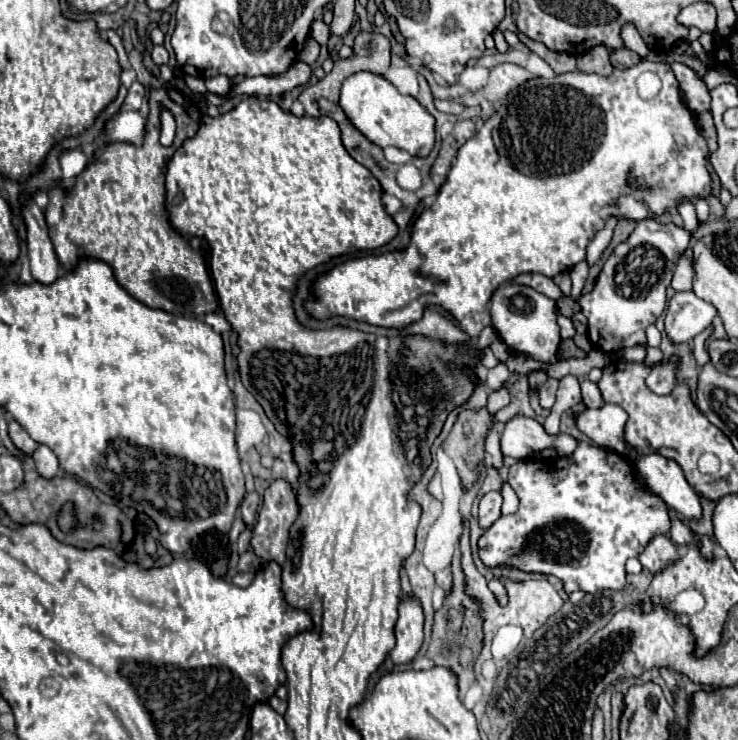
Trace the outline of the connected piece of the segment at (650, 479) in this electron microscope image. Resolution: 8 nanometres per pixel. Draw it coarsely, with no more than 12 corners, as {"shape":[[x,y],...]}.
{"shape":[[638,460],[658,496],[686,520],[702,518],[700,496],[676,460]]}

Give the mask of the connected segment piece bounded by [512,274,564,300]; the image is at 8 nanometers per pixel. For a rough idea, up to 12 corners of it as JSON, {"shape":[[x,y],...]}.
{"shape":[[542,274],[516,276],[514,284],[530,286],[552,300],[564,296],[550,278]]}

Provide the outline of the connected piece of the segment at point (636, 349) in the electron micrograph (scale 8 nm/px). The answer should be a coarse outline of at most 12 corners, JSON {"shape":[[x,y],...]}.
{"shape":[[632,346],[622,352],[624,360],[642,362],[646,346]]}

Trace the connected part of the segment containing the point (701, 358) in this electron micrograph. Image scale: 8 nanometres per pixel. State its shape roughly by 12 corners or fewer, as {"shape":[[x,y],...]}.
{"shape":[[710,330],[694,338],[694,357],[700,368],[710,361],[705,349]]}

